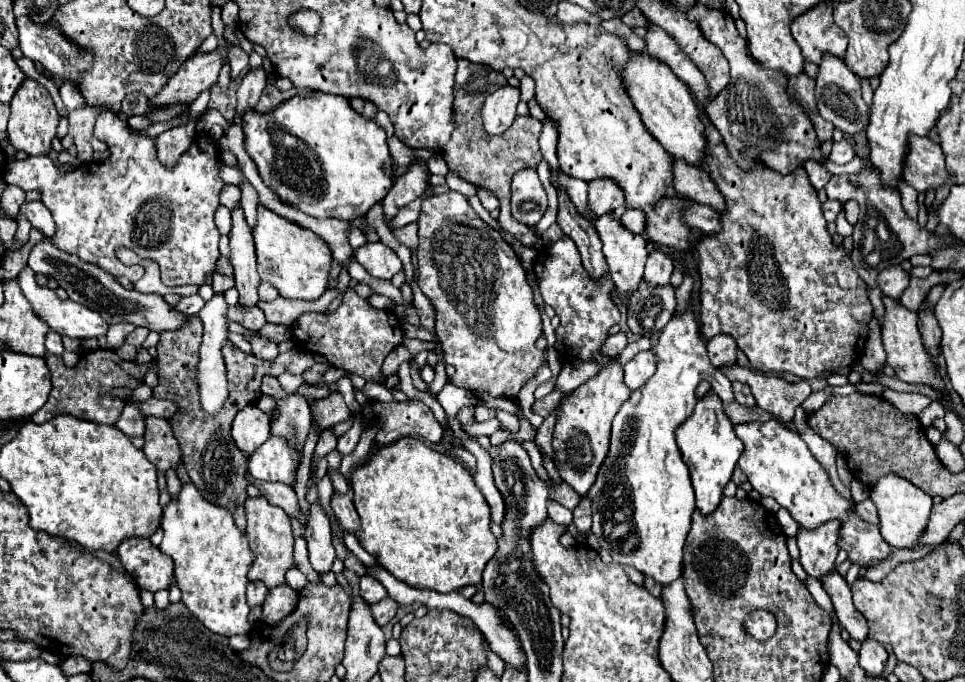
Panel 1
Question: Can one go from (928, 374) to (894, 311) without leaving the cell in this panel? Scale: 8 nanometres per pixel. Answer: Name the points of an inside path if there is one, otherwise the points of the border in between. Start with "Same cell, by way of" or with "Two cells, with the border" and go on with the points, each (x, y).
Same cell, by way of (915, 373), (898, 327), (892, 318)

